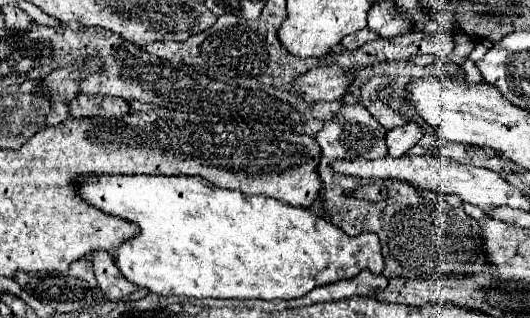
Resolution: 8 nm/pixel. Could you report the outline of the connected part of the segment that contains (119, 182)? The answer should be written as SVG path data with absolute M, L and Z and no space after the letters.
M92 175L92 177L80 179L78 195L84 201L88 201L90 205L94 205L102 211L108 211L110 215L116 215L116 217L122 217L126 221L140 225L140 235L118 247L116 265L126 279L130 279L138 287L146 287L158 295L222 297L222 299L252 299L252 297L256 297L256 299L268 299L268 301L270 299L296 299L296 297L304 297L314 287L336 283L342 279L352 279L364 269L368 269L370 273L382 273L382 269L384 269L384 259L380 253L380 243L378 243L376 233L360 233L360 235L350 237L342 229L334 227L330 221L326 221L324 217L314 213L312 209L296 209L288 203L282 203L282 201L266 197L266 195L246 195L242 191L220 189L220 187L210 185L206 179L200 179L200 177L160 177L160 175L156 175L156 177L154 175L100 175L100 177L96 177L96 175Z

